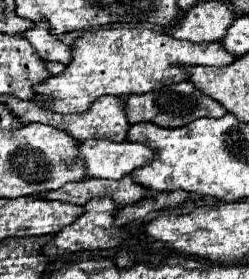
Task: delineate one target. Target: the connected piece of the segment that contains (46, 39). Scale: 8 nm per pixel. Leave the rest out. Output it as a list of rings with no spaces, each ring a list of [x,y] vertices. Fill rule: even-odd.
[[[46,20],[34,22],[34,26],[24,32],[24,38],[34,46],[42,60],[56,60],[62,64],[70,62],[70,48],[56,38]]]

